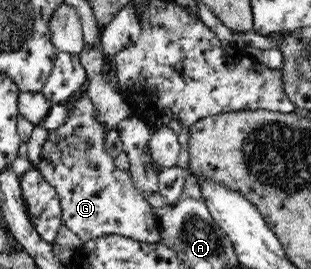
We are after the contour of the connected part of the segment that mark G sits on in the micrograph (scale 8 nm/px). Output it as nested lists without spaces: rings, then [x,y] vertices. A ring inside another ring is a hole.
[[[85,89],[72,99],[71,106],[73,111],[69,112],[67,123],[63,124],[61,129],[50,132],[43,144],[39,161],[35,163],[35,168],[56,190],[60,198],[62,220],[65,226],[77,234],[82,243],[105,234],[125,236],[139,242],[159,243],[160,229],[153,216],[153,208],[135,188],[129,171],[117,169],[113,164],[113,156],[106,153],[104,136],[109,131],[97,123],[94,106]]]

